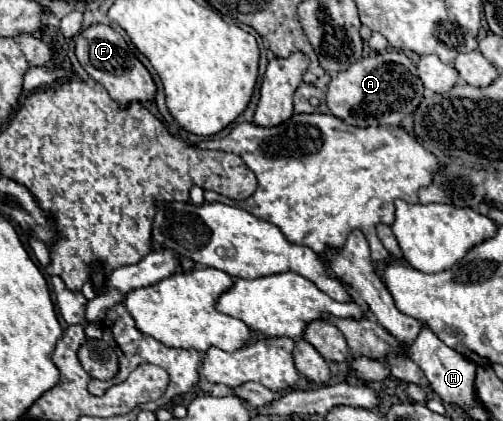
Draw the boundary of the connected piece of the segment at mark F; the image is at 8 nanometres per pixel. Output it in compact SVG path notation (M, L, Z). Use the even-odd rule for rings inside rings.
M91 25L81 31L81 35L75 39L75 55L83 69L101 83L107 93L121 105L127 105L129 101L149 103L155 97L155 83L149 75L149 71L141 65L141 61L131 53L125 37L115 31L109 25Z

